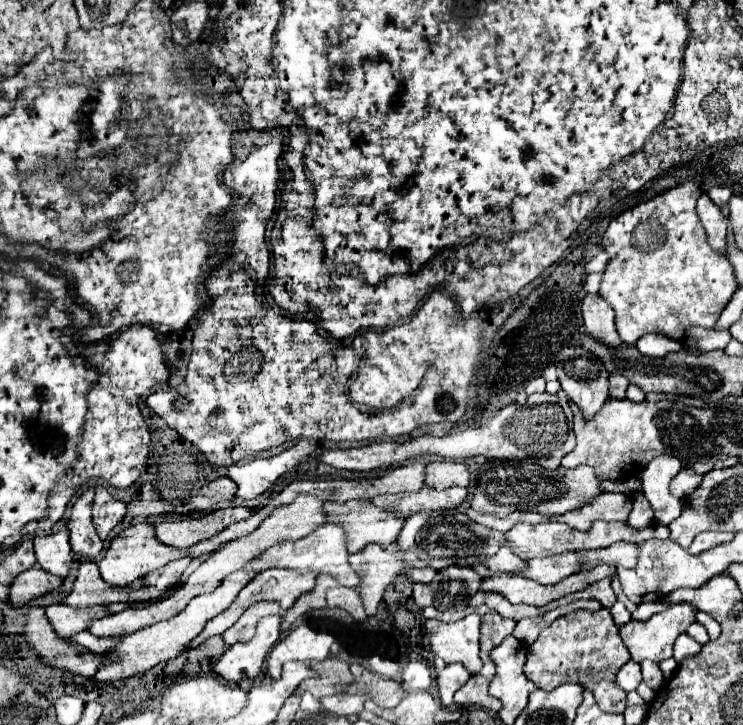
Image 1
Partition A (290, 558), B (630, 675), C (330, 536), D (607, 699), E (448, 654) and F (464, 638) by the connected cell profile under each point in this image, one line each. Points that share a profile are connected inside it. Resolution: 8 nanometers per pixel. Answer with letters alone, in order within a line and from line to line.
A C
B
D
E F

